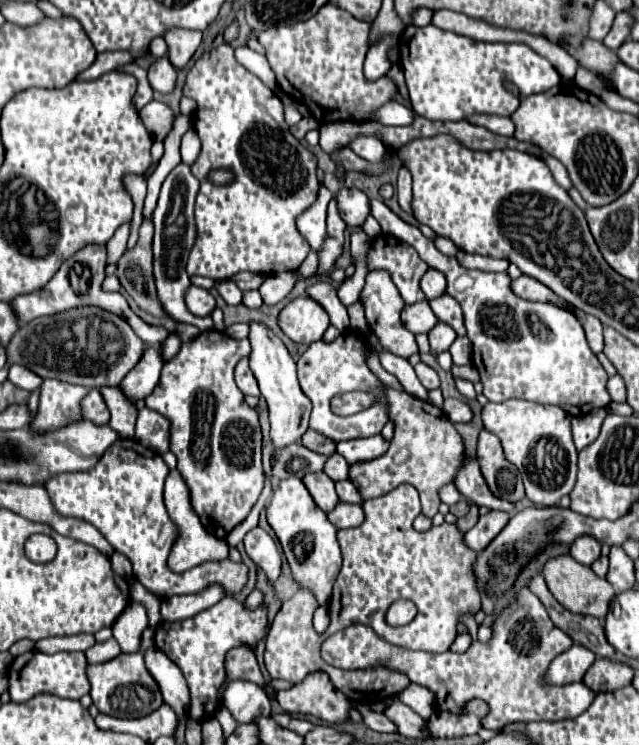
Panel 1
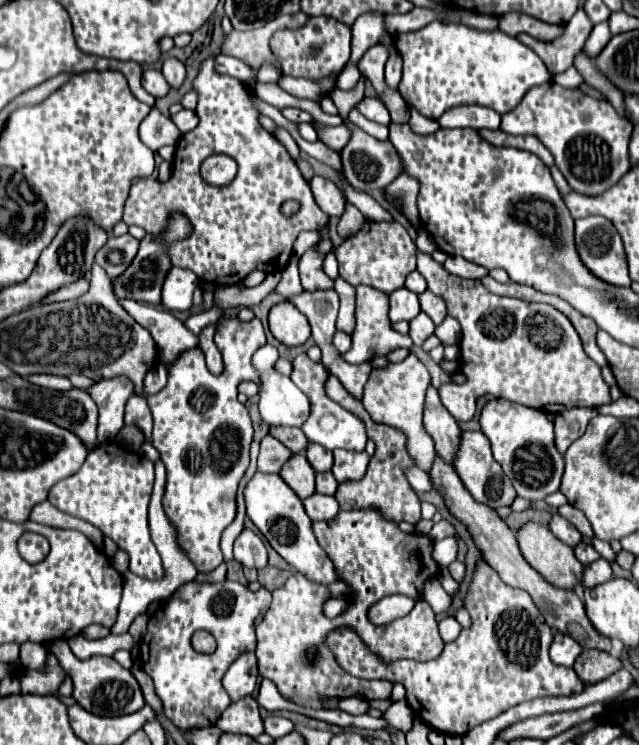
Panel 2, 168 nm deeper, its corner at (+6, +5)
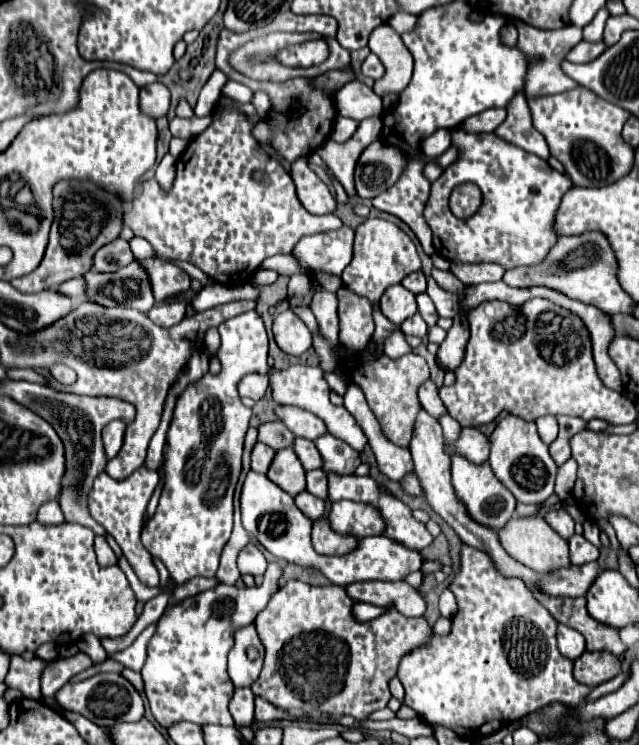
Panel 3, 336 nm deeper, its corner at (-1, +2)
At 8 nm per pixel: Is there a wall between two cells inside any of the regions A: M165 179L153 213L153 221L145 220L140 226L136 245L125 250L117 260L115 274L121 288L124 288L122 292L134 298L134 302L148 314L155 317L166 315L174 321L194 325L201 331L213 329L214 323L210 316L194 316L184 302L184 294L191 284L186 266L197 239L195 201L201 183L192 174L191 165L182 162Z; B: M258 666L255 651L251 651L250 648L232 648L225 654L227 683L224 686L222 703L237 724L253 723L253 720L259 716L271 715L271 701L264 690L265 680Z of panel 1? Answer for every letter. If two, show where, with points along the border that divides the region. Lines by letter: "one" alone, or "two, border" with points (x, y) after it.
A: two, border (153, 221), (151, 272), (155, 294), (161, 310), (165, 314)
B: two, border (227, 681), (233, 678), (248, 679), (263, 687)

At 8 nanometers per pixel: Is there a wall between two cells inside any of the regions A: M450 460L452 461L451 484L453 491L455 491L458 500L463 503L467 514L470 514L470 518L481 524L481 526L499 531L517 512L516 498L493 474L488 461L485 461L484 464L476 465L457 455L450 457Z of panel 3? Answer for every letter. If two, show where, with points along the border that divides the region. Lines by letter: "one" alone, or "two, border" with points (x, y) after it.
A: one

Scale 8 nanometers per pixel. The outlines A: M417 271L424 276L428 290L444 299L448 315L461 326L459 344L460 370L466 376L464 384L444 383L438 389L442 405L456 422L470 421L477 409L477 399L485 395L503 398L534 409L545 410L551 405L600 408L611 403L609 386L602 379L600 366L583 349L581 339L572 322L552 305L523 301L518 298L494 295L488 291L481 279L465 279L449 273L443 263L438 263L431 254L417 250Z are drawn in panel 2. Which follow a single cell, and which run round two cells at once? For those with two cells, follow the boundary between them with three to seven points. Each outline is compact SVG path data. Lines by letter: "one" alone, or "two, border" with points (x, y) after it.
A: one

